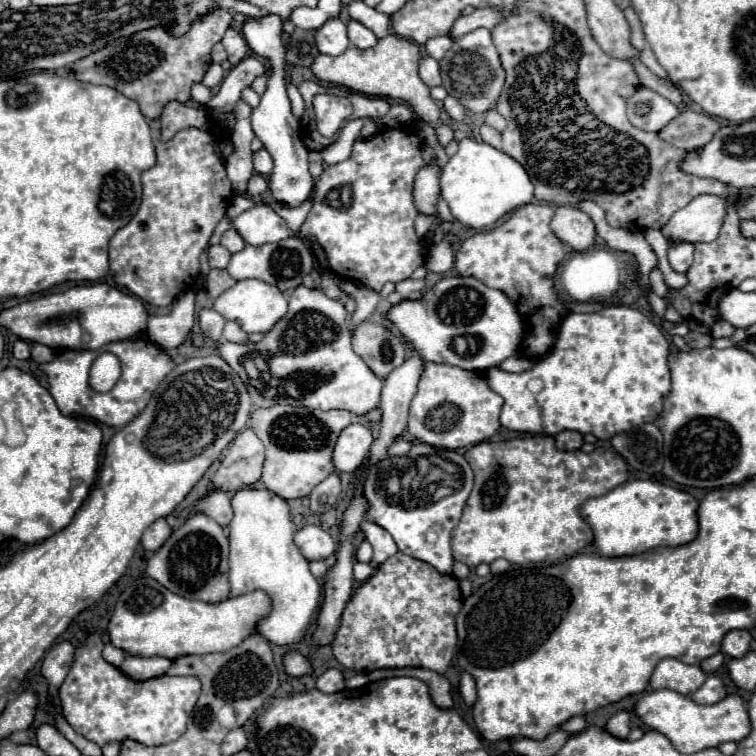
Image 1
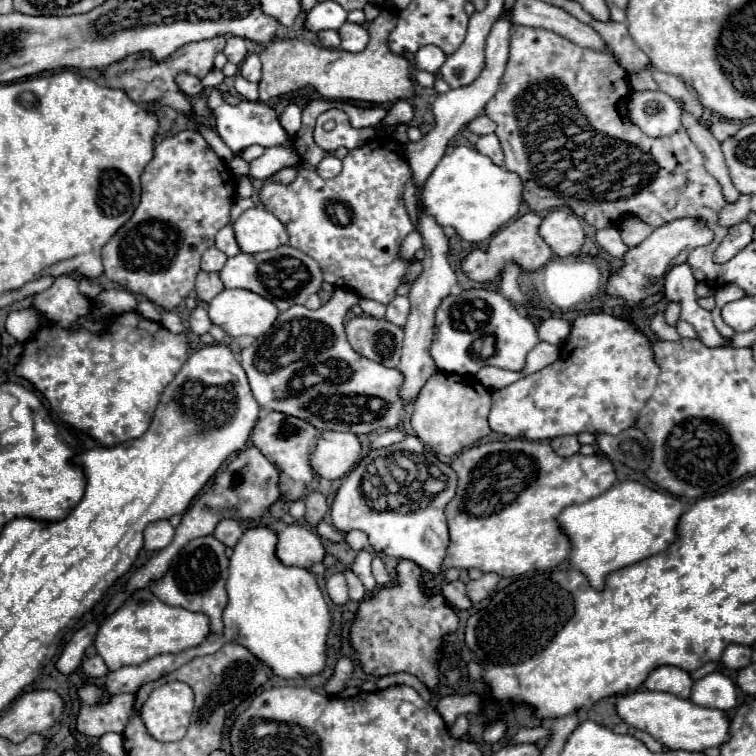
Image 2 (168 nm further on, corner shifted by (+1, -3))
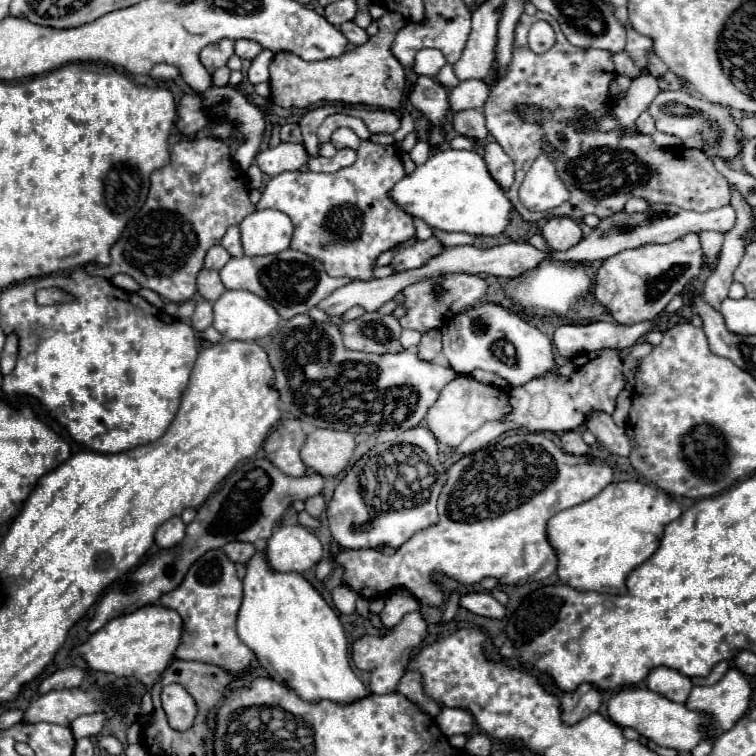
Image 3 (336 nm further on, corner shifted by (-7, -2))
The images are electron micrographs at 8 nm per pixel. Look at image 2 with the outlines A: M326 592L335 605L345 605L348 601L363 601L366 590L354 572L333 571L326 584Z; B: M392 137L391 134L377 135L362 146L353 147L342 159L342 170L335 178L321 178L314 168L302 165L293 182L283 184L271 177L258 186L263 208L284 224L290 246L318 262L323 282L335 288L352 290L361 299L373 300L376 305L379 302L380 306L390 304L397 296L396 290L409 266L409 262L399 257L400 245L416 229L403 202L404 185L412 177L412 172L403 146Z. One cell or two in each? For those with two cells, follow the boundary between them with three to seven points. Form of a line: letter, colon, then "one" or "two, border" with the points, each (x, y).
A: two, border (344, 572), (346, 586), (349, 600)
B: one

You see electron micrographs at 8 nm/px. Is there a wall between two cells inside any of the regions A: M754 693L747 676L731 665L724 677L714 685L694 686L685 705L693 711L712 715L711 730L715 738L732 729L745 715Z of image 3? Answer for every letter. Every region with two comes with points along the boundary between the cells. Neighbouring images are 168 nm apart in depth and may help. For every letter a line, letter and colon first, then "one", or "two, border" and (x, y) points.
A: one

